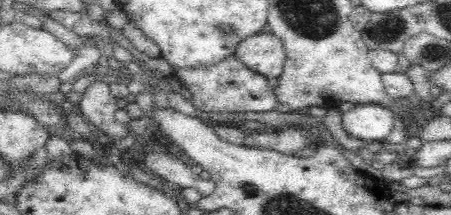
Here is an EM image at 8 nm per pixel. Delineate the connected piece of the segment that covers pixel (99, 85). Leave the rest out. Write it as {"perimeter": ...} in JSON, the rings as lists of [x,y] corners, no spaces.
{"perimeter":[[[96,81],[87,87],[76,110],[83,114],[93,125],[112,139],[127,137],[125,125],[115,120],[117,98],[111,94],[109,84]]]}

